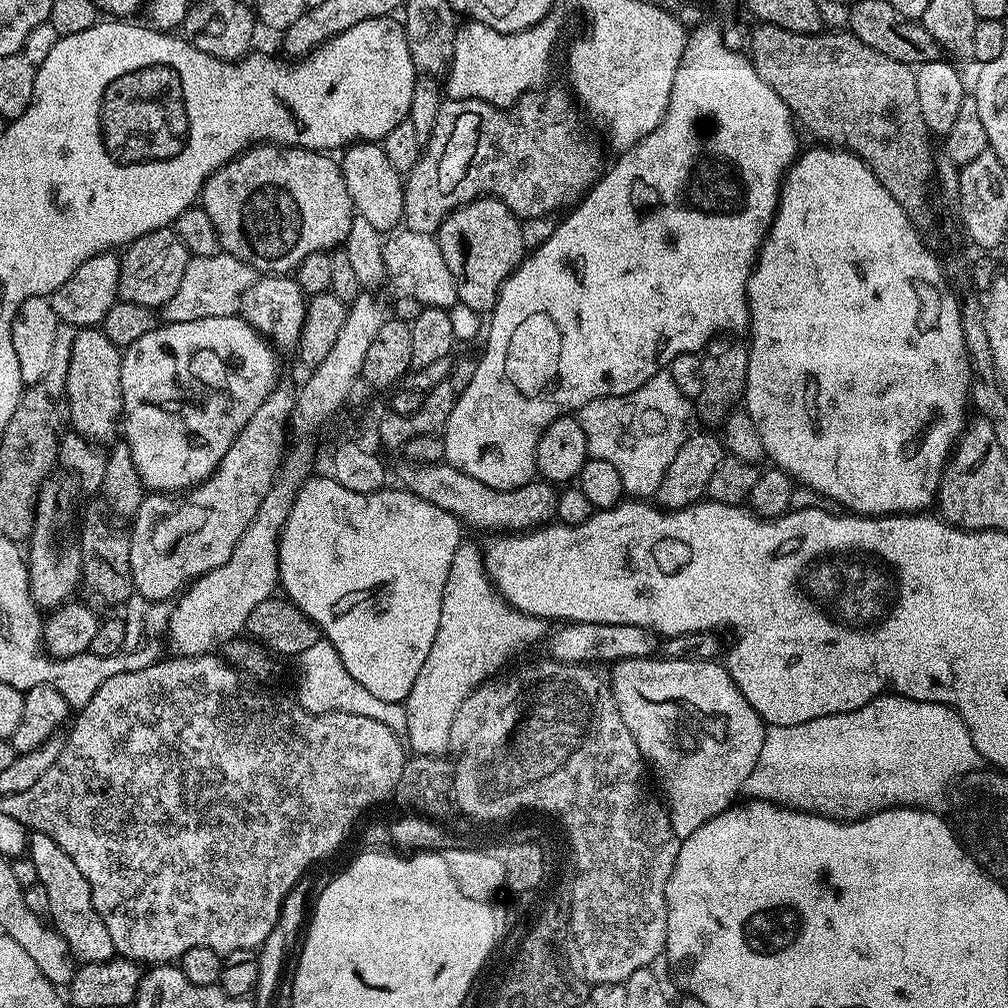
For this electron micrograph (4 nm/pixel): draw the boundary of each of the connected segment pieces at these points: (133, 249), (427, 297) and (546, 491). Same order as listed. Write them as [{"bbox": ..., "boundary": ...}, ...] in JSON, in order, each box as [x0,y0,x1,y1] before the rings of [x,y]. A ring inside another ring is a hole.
[{"bbox":[117,227,190,310],"boundary":[[[171,227],[159,228],[133,240],[120,256],[117,297],[126,303],[137,303],[153,310],[163,309],[164,304],[178,294],[178,285],[182,282],[182,274],[186,274],[189,259],[190,253],[182,238],[178,238]]]},{"bbox":[384,230,458,310],"boundary":[[[407,230],[389,235],[384,241],[384,274],[387,283],[392,283],[399,295],[418,298],[429,309],[447,310],[458,302],[454,274],[450,274],[450,266],[446,266],[446,258],[442,258],[435,235],[427,236]]]},{"bbox":[399,462,558,534],"boundary":[[[411,462],[403,465],[405,468],[400,472],[399,483],[405,489],[414,494],[418,494],[418,498],[422,498],[422,502],[430,502],[430,506],[438,506],[438,510],[446,510],[446,514],[454,514],[454,518],[458,518],[461,525],[472,528],[481,528],[487,534],[519,534],[522,532],[531,532],[533,528],[543,528],[545,524],[549,523],[556,515],[556,497],[558,495],[557,489],[547,482],[533,482],[522,486],[518,490],[494,490],[494,486],[486,486],[486,482],[478,482],[478,478],[470,478],[470,474],[462,474],[462,470],[458,470],[453,464],[441,462],[438,464],[413,464]]]}]

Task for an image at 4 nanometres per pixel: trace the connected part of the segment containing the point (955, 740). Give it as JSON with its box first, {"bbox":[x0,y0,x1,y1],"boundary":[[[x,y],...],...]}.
{"bbox":[742,694,982,822],"boundary":[[[885,694],[883,696],[875,696],[874,699],[869,702],[866,706],[862,706],[858,710],[853,712],[839,712],[833,716],[827,716],[826,718],[814,718],[810,722],[802,722],[798,726],[778,726],[777,724],[771,725],[765,731],[764,741],[762,742],[762,754],[758,754],[758,762],[754,762],[754,770],[750,770],[750,778],[746,778],[744,787],[742,789],[743,795],[748,798],[755,798],[757,800],[769,800],[772,804],[783,804],[785,808],[794,808],[797,812],[815,812],[817,814],[826,814],[831,820],[843,820],[845,822],[850,820],[860,820],[863,816],[869,816],[872,812],[881,812],[884,808],[923,808],[927,809],[932,806],[932,803],[939,798],[940,795],[945,795],[946,789],[955,784],[961,776],[966,775],[967,772],[975,772],[981,767],[982,761],[978,750],[974,746],[974,742],[970,738],[970,730],[966,730],[966,726],[962,722],[962,718],[956,713],[953,708],[948,708],[944,704],[939,702],[922,702],[921,700],[911,700],[905,696],[894,696],[891,694]]]}

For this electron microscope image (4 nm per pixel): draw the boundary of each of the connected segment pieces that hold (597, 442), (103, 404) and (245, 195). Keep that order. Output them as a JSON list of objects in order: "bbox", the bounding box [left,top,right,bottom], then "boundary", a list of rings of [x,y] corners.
[{"bbox":[578,370,694,498],"boundary":[[[666,370],[654,374],[638,390],[625,396],[607,396],[598,398],[578,413],[582,430],[586,434],[586,446],[591,458],[602,458],[602,462],[611,462],[622,478],[625,493],[632,498],[655,497],[658,486],[662,486],[662,478],[666,478],[666,470],[670,470],[670,462],[674,462],[674,454],[684,445],[689,435],[688,423],[694,420],[694,404],[688,397],[674,386],[674,378]]]},{"bbox":[64,327,124,446],"boundary":[[[99,327],[79,329],[74,346],[70,346],[70,362],[64,383],[68,416],[72,419],[71,427],[97,446],[107,445],[115,432],[117,435],[122,420],[124,399],[121,355],[121,349],[110,342]]]},{"bbox":[198,144,354,274],"boundary":[[[257,144],[250,146],[233,160],[228,160],[204,184],[203,190],[198,197],[199,207],[210,214],[210,222],[214,222],[214,230],[218,230],[221,249],[229,252],[234,258],[246,262],[251,268],[256,269],[260,274],[288,274],[300,265],[302,258],[306,258],[315,252],[328,252],[336,250],[343,245],[346,234],[350,230],[350,222],[354,215],[350,190],[346,190],[346,178],[342,178],[342,170],[331,155],[323,152],[313,152],[310,148],[297,148],[295,146],[281,146],[278,144]]]}]

